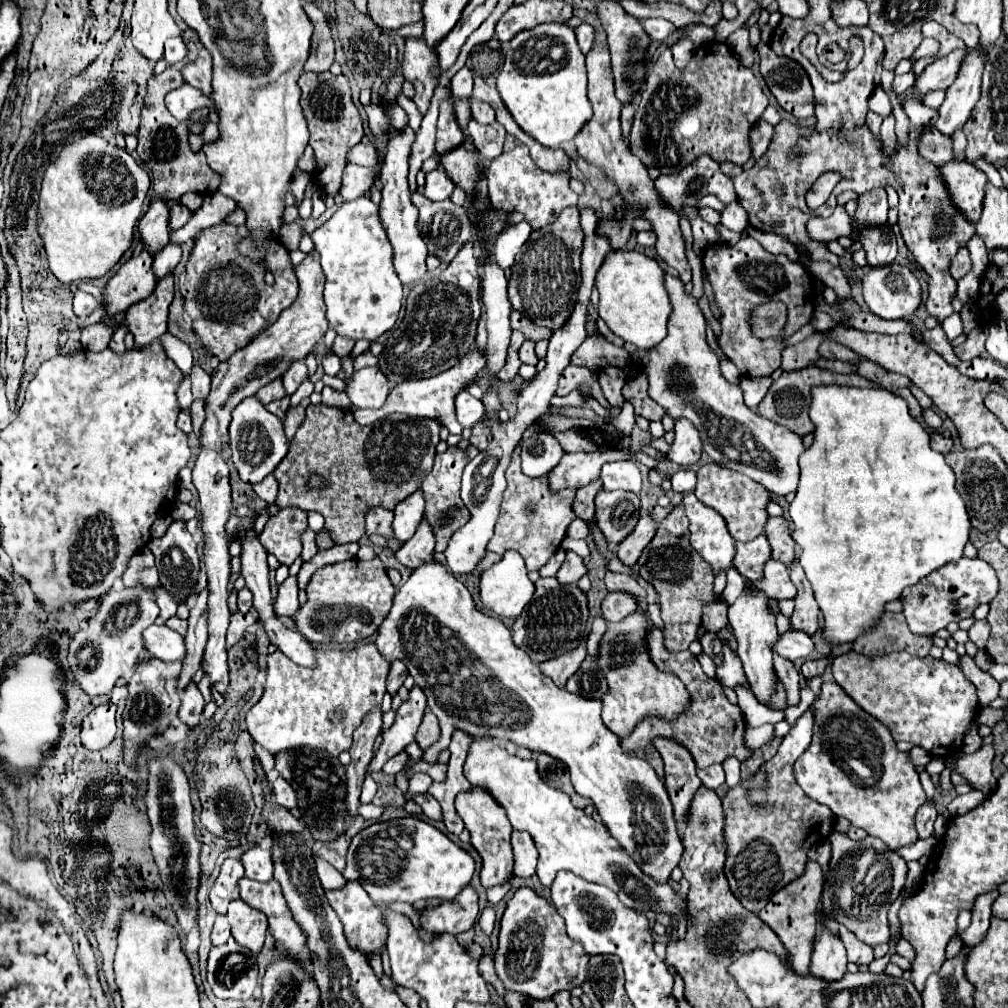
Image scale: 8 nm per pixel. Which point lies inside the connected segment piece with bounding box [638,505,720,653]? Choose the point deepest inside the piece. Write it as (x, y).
(684, 581)

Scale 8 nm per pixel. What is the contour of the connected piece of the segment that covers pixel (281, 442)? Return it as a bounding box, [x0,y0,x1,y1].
[230,399,288,483]

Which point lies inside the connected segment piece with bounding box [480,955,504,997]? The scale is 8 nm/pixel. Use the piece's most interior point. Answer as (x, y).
(487, 970)

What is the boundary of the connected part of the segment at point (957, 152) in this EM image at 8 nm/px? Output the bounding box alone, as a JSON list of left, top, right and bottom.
[952,131,966,161]

